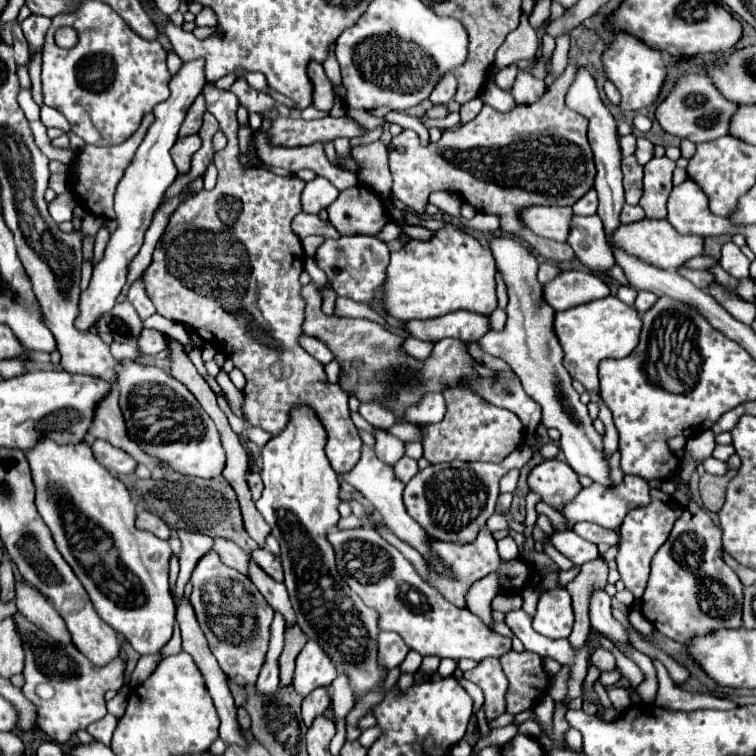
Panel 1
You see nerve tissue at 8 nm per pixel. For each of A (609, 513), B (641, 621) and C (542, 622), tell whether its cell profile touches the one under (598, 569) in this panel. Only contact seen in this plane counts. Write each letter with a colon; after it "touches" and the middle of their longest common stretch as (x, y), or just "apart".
A: apart
B: apart
C: touches (573, 610)

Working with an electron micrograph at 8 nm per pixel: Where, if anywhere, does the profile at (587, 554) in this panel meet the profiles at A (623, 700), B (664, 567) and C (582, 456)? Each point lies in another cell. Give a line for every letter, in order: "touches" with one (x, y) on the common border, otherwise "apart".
A: apart
B: apart
C: apart

